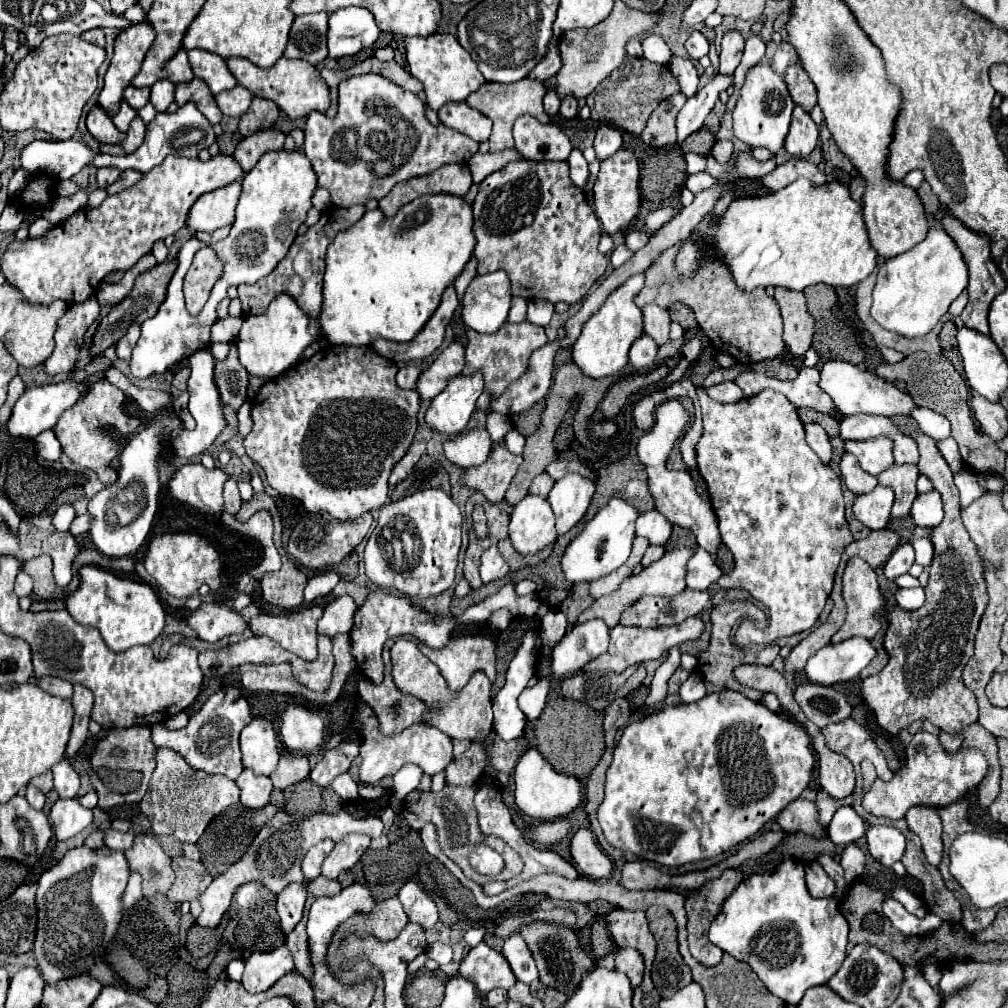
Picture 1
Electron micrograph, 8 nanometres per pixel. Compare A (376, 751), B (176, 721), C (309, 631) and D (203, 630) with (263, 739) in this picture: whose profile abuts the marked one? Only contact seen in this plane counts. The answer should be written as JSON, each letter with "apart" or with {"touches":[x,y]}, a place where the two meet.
{"A":"apart","B":"apart","C":"apart","D":"apart"}

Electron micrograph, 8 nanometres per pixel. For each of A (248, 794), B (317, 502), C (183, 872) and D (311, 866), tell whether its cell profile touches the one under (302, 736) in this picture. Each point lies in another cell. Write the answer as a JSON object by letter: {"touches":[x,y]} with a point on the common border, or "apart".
{"A":"apart","B":"apart","C":"apart","D":"apart"}

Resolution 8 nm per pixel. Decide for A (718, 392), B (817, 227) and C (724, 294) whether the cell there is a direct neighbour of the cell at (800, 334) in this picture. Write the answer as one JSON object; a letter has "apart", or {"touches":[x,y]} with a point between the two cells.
{"A":"apart","B":{"touches":[789,288]},"C":{"touches":[782,322]}}

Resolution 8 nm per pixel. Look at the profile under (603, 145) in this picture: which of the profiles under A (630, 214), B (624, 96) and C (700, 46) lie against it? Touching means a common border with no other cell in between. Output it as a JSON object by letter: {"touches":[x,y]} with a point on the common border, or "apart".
{"A":{"touches":[611,155]},"B":{"touches":[610,125]},"C":"apart"}

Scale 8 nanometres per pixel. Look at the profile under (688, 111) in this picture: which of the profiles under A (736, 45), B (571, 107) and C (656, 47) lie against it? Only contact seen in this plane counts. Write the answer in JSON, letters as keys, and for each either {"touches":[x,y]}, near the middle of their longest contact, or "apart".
{"A":{"touches":[725,74]},"B":"apart","C":"apart"}

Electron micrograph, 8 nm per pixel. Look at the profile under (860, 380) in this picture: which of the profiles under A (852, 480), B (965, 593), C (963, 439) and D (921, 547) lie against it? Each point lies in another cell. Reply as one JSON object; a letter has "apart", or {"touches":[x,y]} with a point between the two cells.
{"A":"apart","B":{"touches":[899,414]},"C":{"touches":[884,377]},"D":"apart"}

